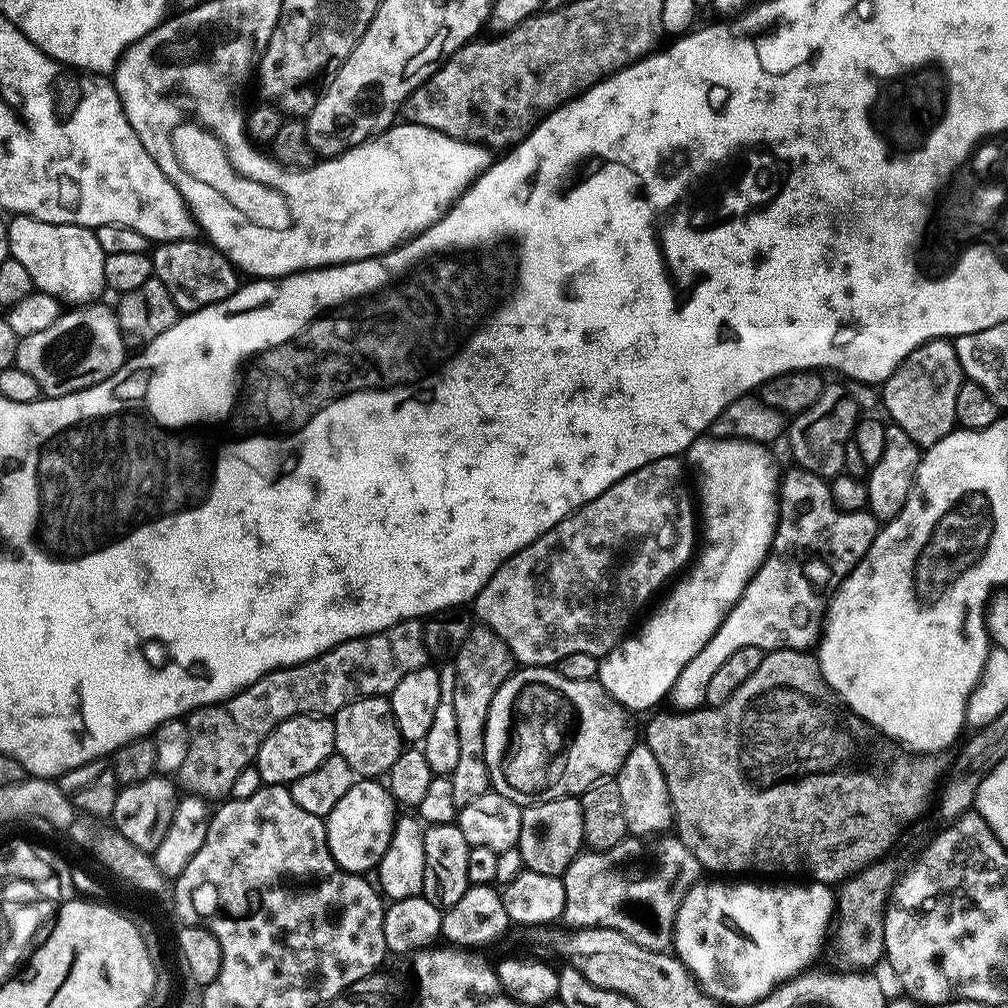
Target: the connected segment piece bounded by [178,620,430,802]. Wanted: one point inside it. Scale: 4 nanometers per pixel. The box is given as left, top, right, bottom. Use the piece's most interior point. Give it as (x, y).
(224, 738)

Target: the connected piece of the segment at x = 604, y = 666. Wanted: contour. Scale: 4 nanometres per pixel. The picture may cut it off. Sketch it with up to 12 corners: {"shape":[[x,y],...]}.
{"shape":[[767,443],[686,453],[692,573],[600,660],[633,713],[671,693],[768,557],[782,471]]}

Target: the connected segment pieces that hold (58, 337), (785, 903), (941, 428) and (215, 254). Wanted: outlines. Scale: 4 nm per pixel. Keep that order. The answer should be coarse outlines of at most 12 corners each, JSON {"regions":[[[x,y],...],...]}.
{"regions":[[[65,311],[23,337],[15,367],[45,397],[101,384],[124,365],[116,313]],[[693,884],[674,952],[755,1006],[819,954],[829,885]],[[927,340],[882,385],[887,419],[931,446],[957,427],[966,377]],[[166,240],[150,252],[177,313],[235,294],[236,265],[201,240]]]}

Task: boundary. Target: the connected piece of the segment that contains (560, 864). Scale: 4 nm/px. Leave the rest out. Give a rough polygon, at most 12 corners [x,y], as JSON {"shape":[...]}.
{"shape":[[563,796],[523,809],[527,871],[563,877],[580,855],[582,806]]}

